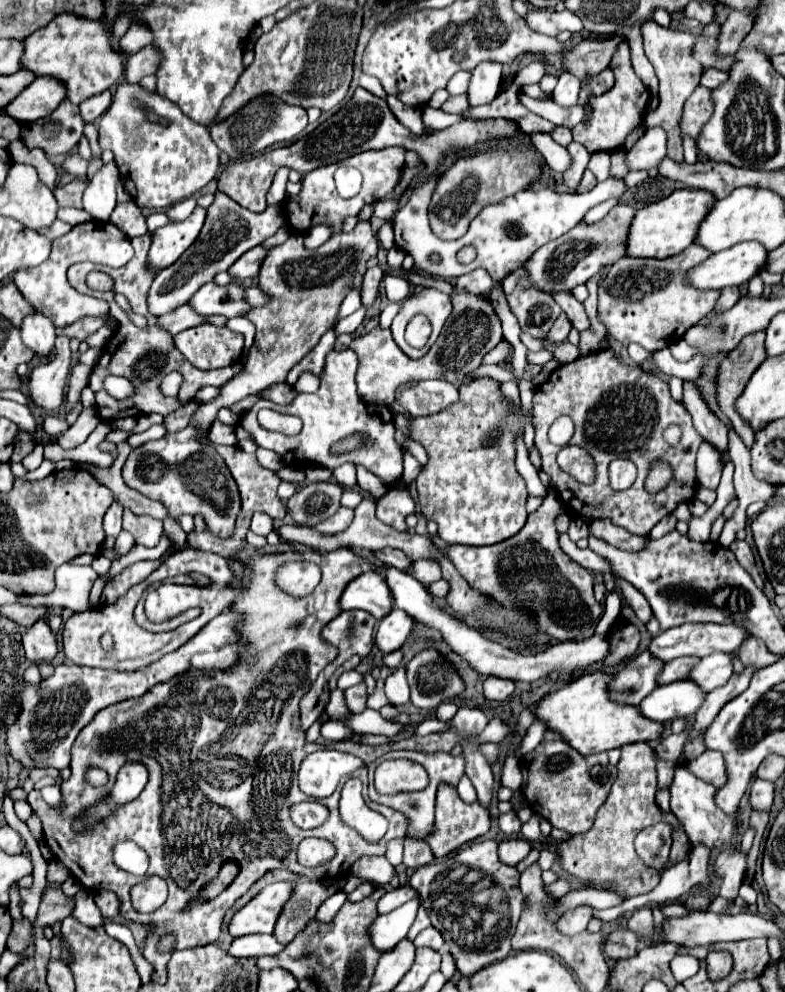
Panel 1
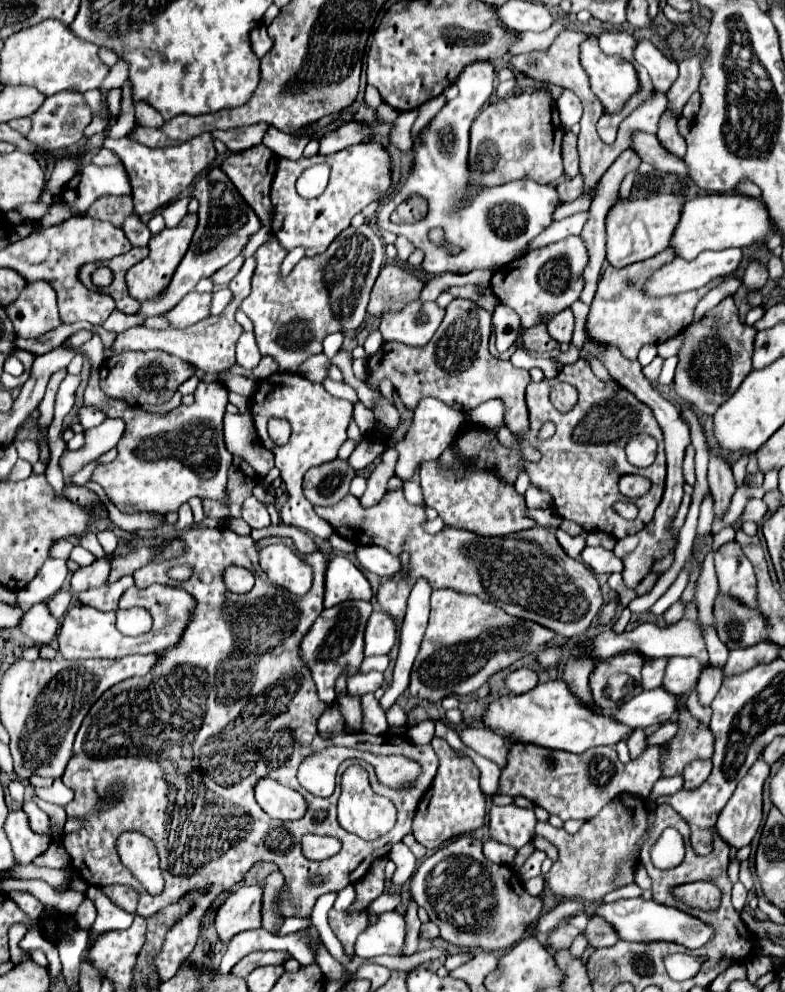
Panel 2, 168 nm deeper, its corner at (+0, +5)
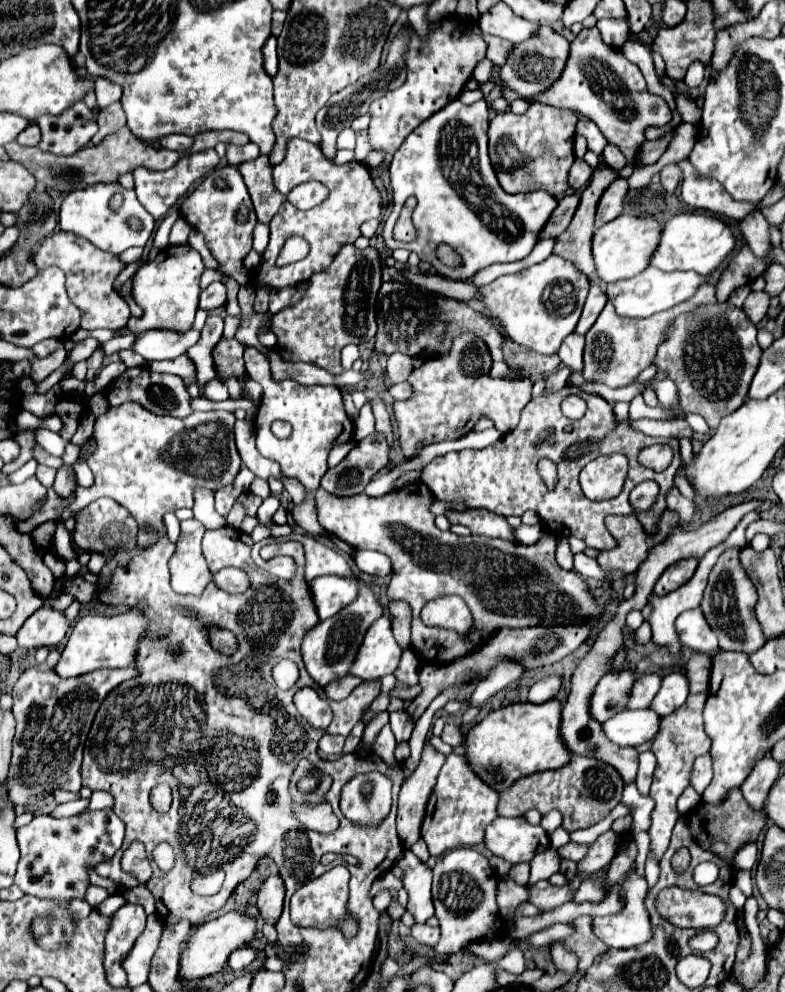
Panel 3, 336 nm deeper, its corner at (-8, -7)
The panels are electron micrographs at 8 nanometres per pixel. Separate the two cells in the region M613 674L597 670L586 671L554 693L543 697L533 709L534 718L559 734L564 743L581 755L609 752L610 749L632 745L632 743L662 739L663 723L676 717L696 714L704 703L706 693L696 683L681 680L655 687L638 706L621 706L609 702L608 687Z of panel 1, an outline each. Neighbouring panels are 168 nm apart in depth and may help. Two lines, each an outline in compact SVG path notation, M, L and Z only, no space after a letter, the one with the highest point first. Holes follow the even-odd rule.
M597 670L586 671L554 693L543 697L533 709L534 718L559 734L564 743L581 755L609 752L610 749L632 745L632 743L662 739L663 724L651 722L639 714L638 706L621 706L609 702L608 687L613 674Z
M681 680L655 687L638 703L639 714L651 722L667 723L676 717L696 714L706 693L696 683Z

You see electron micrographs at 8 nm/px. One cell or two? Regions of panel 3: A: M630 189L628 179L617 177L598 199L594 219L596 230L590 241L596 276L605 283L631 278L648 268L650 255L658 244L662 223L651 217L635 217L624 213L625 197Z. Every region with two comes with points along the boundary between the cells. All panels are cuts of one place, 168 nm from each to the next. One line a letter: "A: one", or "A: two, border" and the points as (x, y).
A: two, border (623, 213), (609, 220), (596, 228)

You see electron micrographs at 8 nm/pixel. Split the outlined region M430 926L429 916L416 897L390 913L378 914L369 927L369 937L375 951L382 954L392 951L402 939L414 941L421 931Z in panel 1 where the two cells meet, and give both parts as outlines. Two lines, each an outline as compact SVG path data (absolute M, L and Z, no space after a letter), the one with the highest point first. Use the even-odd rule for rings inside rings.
M410 899L405 904L387 914L378 914L369 927L369 937L375 951L379 954L392 951L398 942L407 938L413 925L420 900Z
M422 906L418 907L416 919L407 934L407 938L414 941L415 937L417 937L421 931L428 929L430 926L432 926L432 923L429 920L429 916L427 916L425 908Z

